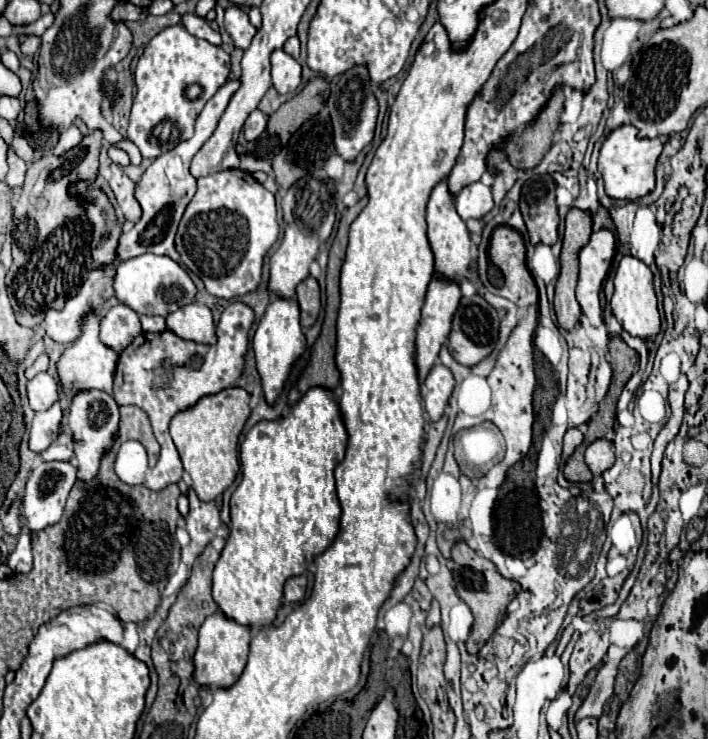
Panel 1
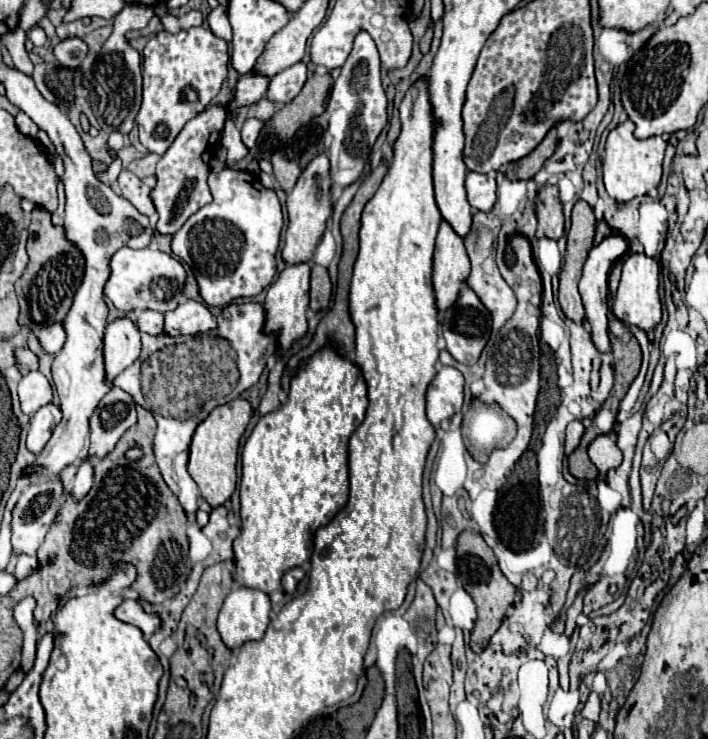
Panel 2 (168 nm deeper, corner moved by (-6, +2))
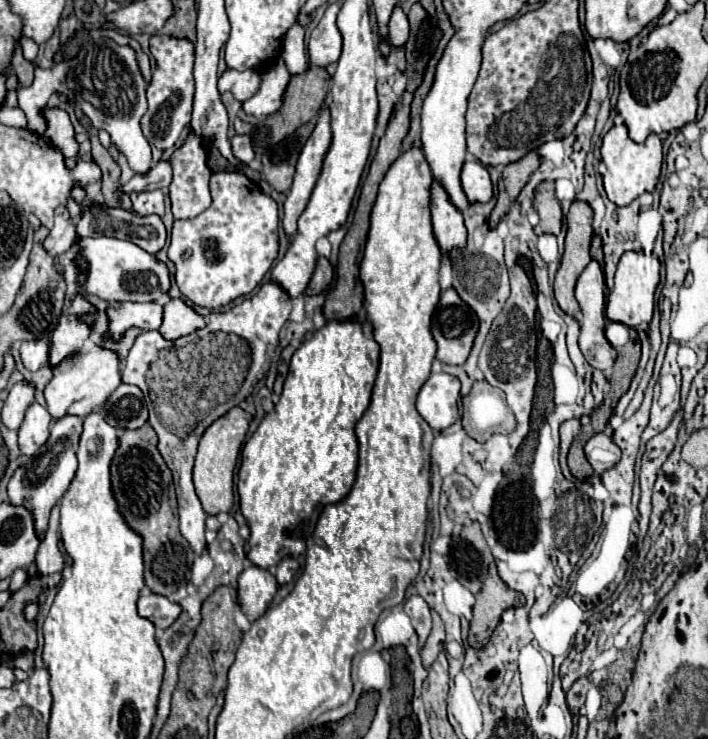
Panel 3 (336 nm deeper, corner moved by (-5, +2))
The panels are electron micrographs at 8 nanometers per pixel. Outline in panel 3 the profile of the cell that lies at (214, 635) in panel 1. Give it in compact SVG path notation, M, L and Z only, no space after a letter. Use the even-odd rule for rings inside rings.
M249 565L239 573L237 579L237 593L239 593L239 605L243 613L255 621L265 613L269 607L275 591L277 591L277 581L275 575L269 569Z

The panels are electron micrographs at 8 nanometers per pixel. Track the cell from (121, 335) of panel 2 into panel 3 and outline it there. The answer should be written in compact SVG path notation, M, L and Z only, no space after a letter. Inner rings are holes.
M93 347L89 353L81 355L81 361L77 361L77 365L71 365L69 369L55 369L51 381L45 387L45 401L51 417L53 419L61 419L65 415L87 417L93 409L99 409L103 401L107 401L107 397L121 383L117 365L119 359L113 351L103 351L101 347Z

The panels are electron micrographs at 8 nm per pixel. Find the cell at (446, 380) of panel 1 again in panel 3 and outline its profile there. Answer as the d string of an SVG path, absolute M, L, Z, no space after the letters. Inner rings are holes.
M431 373L417 395L417 411L433 431L443 431L459 417L459 389L457 377L447 373Z

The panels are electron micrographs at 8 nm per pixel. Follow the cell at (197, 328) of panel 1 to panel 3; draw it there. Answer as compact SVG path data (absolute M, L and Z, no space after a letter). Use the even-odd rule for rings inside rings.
M171 299L163 307L163 325L159 327L159 333L165 339L175 341L201 327L205 327L205 319L197 315L189 305L185 305L181 299Z

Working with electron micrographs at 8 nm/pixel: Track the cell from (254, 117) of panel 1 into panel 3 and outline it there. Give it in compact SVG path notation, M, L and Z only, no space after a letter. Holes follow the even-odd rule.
M235 135L231 139L231 149L233 149L233 155L241 161L241 163L251 163L255 153L251 149L251 139L247 135Z

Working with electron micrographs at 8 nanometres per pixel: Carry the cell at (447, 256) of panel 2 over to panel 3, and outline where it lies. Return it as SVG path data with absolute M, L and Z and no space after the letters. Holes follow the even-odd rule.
M433 179L431 185L431 215L433 215L433 233L443 253L451 251L457 245L465 245L467 229L463 223L463 213L451 203L449 193L437 179Z

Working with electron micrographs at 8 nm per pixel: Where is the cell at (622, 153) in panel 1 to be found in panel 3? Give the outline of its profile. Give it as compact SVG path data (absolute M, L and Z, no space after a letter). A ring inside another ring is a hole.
M613 125L609 133L602 139L601 161L605 163L607 171L603 175L603 185L607 191L607 197L619 205L625 207L633 199L637 199L645 191L653 191L659 173L661 173L661 161L663 161L663 151L661 151L661 139L657 135L649 135L645 143L635 143L627 135L625 125Z

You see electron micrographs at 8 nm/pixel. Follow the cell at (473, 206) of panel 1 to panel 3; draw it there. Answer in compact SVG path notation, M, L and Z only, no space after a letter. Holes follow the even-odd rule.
M475 159L465 161L465 165L461 169L461 187L463 187L469 203L475 203L475 201L487 203L493 195L493 185L491 185L489 173Z

